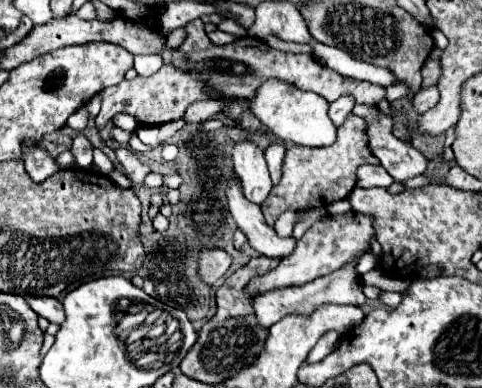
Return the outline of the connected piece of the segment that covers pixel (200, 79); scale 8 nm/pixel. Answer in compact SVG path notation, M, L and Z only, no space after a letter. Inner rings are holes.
M200 18L188 22L184 26L186 38L182 46L178 48L182 56L188 60L188 70L180 70L172 64L164 64L160 72L152 76L136 76L134 80L122 80L118 86L106 88L100 92L102 106L100 114L96 116L96 128L102 128L114 114L126 112L134 118L140 118L140 124L162 124L170 122L174 118L182 118L186 108L200 100L216 100L220 96L236 96L236 98L250 98L256 88L266 82L268 78L280 78L286 82L292 82L300 90L312 90L316 94L322 94L328 102L334 102L342 94L352 94L358 104L370 104L376 106L380 98L384 98L384 88L352 80L346 76L336 74L334 70L328 70L316 58L310 54L286 54L280 50L270 48L264 40L258 38L240 38L232 44L216 46L210 42L204 22ZM214 48L214 52L210 52ZM242 64L244 72L238 72L236 66Z

